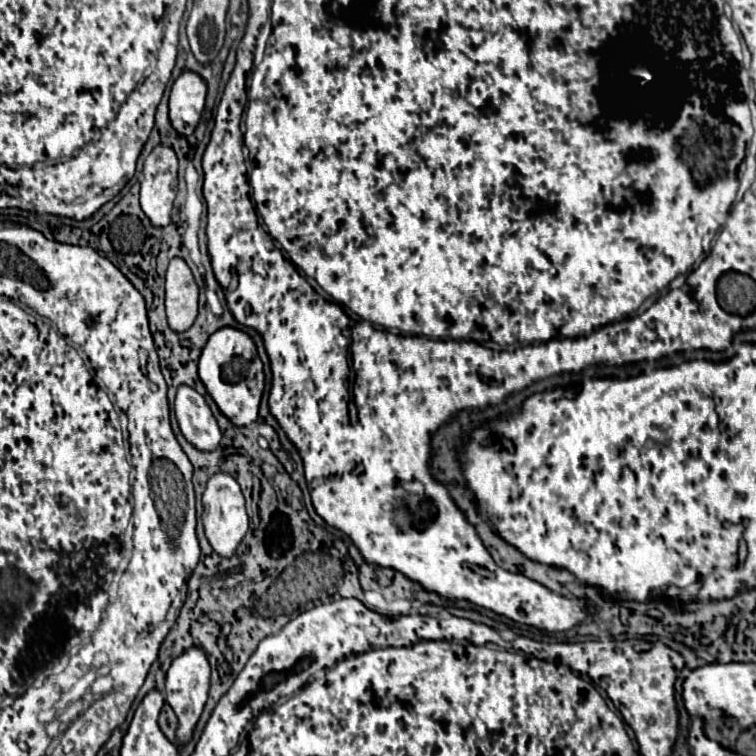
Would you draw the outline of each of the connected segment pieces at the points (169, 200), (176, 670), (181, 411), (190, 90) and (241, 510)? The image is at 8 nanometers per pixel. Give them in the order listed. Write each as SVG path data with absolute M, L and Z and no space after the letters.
M157 145L143 163L141 209L155 227L171 221L173 199L177 193L177 155L167 145Z
M193 645L191 649L187 649L179 657L175 657L171 661L171 667L165 673L165 701L171 705L171 709L175 711L177 719L179 719L179 729L177 729L177 737L179 739L177 741L181 745L185 745L191 739L193 727L199 721L199 715L201 715L203 705L207 701L209 675L211 675L211 669L209 669L207 655L197 645Z
M189 385L177 387L175 397L175 417L179 421L181 433L189 443L193 443L201 451L211 451L221 441L219 425L205 401L203 395L199 395Z
M181 71L169 99L169 117L181 135L191 135L201 119L207 97L207 83L195 71Z
M215 473L205 487L203 493L203 525L205 525L205 535L211 543L211 547L221 555L221 557L231 557L245 537L249 529L249 517L245 513L245 499L239 489L239 483L229 475L229 473Z

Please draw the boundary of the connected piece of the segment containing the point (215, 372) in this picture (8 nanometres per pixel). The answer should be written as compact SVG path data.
M235 327L217 329L201 351L199 377L207 387L209 395L215 399L221 413L229 417L233 425L247 427L255 423L263 387L265 387L265 375L263 375L263 363L259 359L257 347L245 331Z

